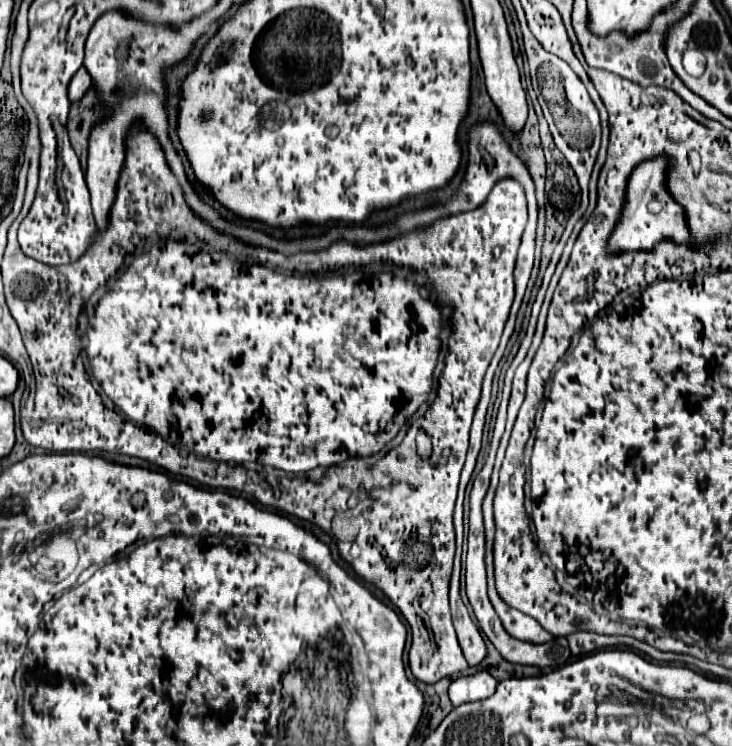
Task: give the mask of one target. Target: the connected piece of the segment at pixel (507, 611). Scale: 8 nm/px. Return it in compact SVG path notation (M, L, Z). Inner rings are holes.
M487 576L487 584L489 584L489 600L493 602L497 616L501 618L501 622L509 634L513 634L517 640L525 640L525 642L533 642L533 644L545 644L545 642L553 640L553 636L547 634L539 626L537 620L533 620L531 616L525 616L525 614L511 612L511 608L497 594L497 588L495 588L495 582L491 580L491 576Z

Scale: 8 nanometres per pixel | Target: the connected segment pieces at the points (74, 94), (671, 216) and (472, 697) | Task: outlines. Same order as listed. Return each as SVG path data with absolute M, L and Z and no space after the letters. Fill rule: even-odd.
M81 66L77 70L77 74L73 76L71 84L69 84L69 100L75 102L75 100L81 100L81 96L87 92L87 88L91 86L91 78L89 78L89 72L85 70L85 66Z
M657 154L657 158L649 158L641 162L641 166L633 168L633 174L629 176L629 182L625 186L625 198L623 198L623 210L611 230L609 236L609 254L623 254L623 252L635 252L635 250L653 250L659 242L671 240L673 244L681 246L699 246L699 242L689 234L689 224L685 210L673 194L669 194L669 188L665 186L665 174L669 172L669 156ZM649 204L661 204L659 212L651 212Z
M477 672L473 676L461 676L451 682L449 698L453 706L461 706L467 702L485 700L495 694L497 680L489 672Z

